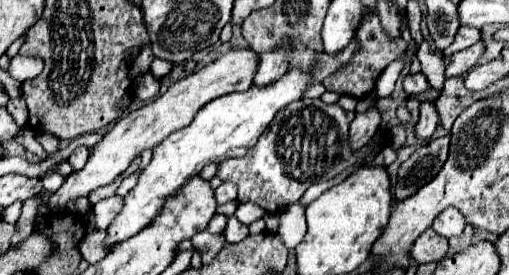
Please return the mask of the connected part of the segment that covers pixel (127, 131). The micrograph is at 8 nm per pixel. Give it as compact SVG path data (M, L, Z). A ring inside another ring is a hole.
M233 49L225 55L221 55L217 61L205 65L201 71L195 71L195 73L187 75L185 79L179 79L157 99L119 117L113 123L113 127L105 133L105 137L93 147L85 167L79 171L73 171L69 177L65 177L65 183L49 197L51 211L55 211L55 213L65 211L69 201L77 201L79 197L89 197L89 193L95 191L97 187L115 181L131 165L131 161L137 159L145 149L157 147L163 139L167 139L167 135L189 125L193 121L193 117L197 115L197 111L205 103L209 103L221 95L233 93L233 91L249 89L253 83L255 71L257 71L257 61L259 61L259 55L253 53L251 49Z

